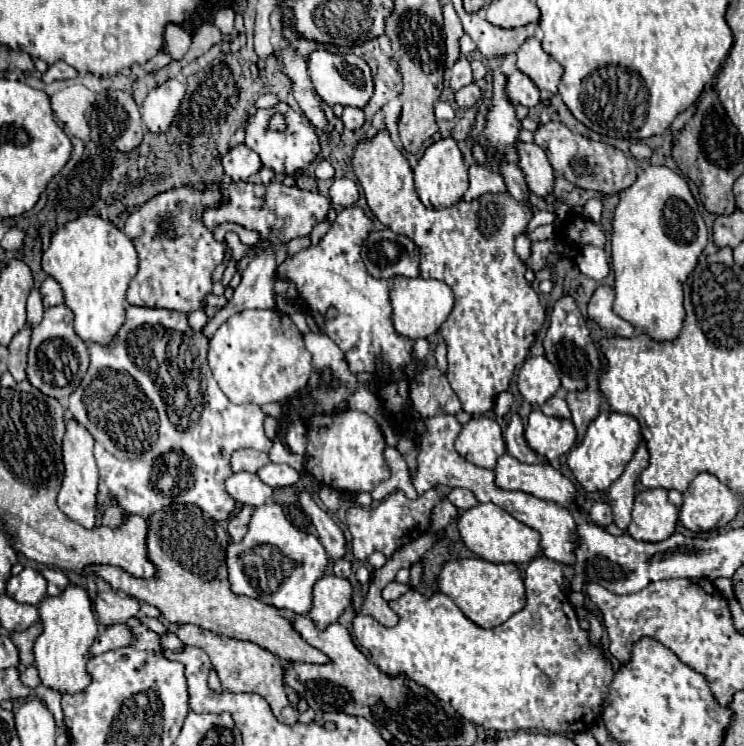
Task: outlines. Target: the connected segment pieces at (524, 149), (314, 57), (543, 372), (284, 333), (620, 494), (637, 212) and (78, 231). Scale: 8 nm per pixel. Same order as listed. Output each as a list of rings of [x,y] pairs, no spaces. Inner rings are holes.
[[[517,142],[515,150],[517,150],[517,164],[519,164],[521,172],[525,174],[529,190],[537,196],[551,194],[555,172],[551,168],[545,152],[535,142],[531,142],[531,144]]]
[[[325,48],[313,50],[309,56],[309,74],[311,74],[311,80],[315,84],[317,94],[321,94],[321,98],[329,106],[341,104],[341,106],[363,108],[373,94],[373,80],[371,80],[369,66],[359,56],[349,54],[349,52],[337,54],[337,52],[329,52]]]
[[[531,356],[519,372],[517,386],[531,406],[543,406],[559,390],[561,382],[553,364],[545,356]]]
[[[245,310],[223,322],[209,340],[209,368],[233,404],[269,404],[283,402],[307,386],[311,374],[311,354],[305,348],[303,334],[285,312]]]
[[[641,442],[635,456],[625,466],[623,474],[609,488],[607,502],[613,508],[613,522],[623,532],[627,530],[627,526],[631,522],[631,510],[633,510],[633,500],[635,500],[635,480],[645,470],[647,460],[649,460],[647,448],[645,448],[645,442]]]
[[[651,164],[643,168],[635,184],[623,190],[619,198],[611,236],[615,270],[613,310],[651,338],[673,340],[679,336],[685,320],[681,286],[707,244],[707,226],[689,184],[667,166]]]
[[[81,216],[73,222],[67,222],[61,230],[53,234],[49,248],[43,252],[43,262],[41,262],[43,270],[59,282],[65,294],[65,304],[75,314],[75,322],[73,322],[75,334],[81,340],[95,344],[107,344],[107,340],[111,340],[111,336],[115,336],[115,332],[119,332],[119,328],[123,326],[125,292],[131,278],[137,274],[137,264],[139,260],[133,242],[121,230],[117,230],[109,220],[103,220],[99,216]]]

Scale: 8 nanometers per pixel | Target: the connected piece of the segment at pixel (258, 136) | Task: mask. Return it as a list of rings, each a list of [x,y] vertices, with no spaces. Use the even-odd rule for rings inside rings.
[[[279,102],[273,108],[267,110],[257,110],[253,116],[247,118],[247,126],[245,126],[245,146],[255,150],[261,158],[263,168],[273,170],[275,174],[287,174],[293,176],[299,170],[305,170],[311,162],[315,162],[315,158],[321,152],[321,144],[319,144],[319,136],[315,134],[315,128],[311,126],[311,122],[301,114],[295,112],[289,104]],[[275,112],[283,112],[287,114],[287,130],[285,132],[267,132],[267,122]]]

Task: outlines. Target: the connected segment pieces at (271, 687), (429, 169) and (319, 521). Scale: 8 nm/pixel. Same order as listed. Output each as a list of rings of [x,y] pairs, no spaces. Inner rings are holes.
[[[193,624],[179,626],[177,636],[183,644],[199,646],[209,654],[211,664],[219,674],[223,690],[227,690],[227,692],[255,692],[255,694],[259,694],[261,698],[267,700],[267,704],[271,706],[271,710],[273,710],[273,714],[279,722],[295,724],[299,720],[297,706],[293,706],[285,696],[285,682],[283,682],[281,662],[269,650],[265,650],[265,648],[253,644],[253,642],[243,642],[243,640],[233,640],[233,638],[227,638],[227,636],[213,634],[209,630],[193,626]]]
[[[443,138],[439,142],[433,142],[421,160],[415,166],[415,190],[419,194],[419,200],[427,208],[449,208],[451,204],[457,204],[463,194],[467,192],[467,166],[463,162],[463,156],[457,148],[457,142],[453,138]]]
[[[301,490],[301,492],[297,492],[297,498],[299,498],[301,508],[305,510],[305,514],[311,518],[313,526],[317,528],[319,540],[321,540],[323,548],[327,550],[327,554],[329,554],[333,560],[343,558],[343,556],[345,556],[345,538],[343,538],[341,528],[333,522],[333,518],[331,518],[325,510],[321,510],[321,508],[313,502],[313,498],[311,498],[309,492]]]

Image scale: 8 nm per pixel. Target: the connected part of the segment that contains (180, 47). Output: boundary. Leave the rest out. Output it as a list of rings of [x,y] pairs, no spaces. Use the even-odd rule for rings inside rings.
[[[169,24],[165,28],[165,50],[171,54],[173,60],[181,60],[191,44],[191,34],[179,26],[179,24]]]

